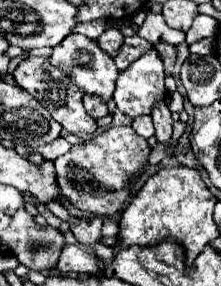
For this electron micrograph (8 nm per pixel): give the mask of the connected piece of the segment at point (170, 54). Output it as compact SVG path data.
M159 42L159 44L155 44L155 50L161 54L161 60L163 60L163 64L165 64L165 74L171 74L171 72L173 72L175 58L177 58L177 48L175 48L173 44Z

